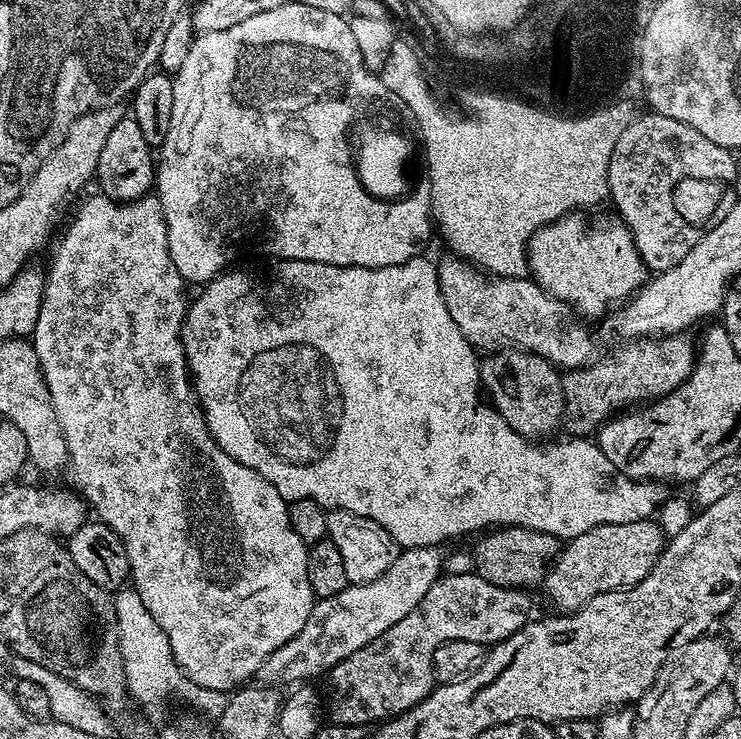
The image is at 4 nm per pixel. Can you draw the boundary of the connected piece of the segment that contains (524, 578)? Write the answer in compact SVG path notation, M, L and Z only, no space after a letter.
M500 526L488 530L479 537L476 548L471 549L476 563L475 575L482 577L499 588L519 588L532 590L546 575L550 561L559 553L562 544L555 536L545 532L532 532L528 528Z

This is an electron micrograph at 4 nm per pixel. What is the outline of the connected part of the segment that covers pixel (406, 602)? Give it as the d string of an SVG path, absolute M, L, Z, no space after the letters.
M439 545L401 549L389 569L378 578L374 578L374 582L349 584L338 594L317 599L310 610L310 618L306 618L306 626L302 626L302 630L298 630L298 634L294 634L294 638L290 638L286 646L278 646L278 650L274 650L274 654L270 654L266 662L262 662L255 679L264 686L296 686L301 682L312 682L315 676L327 677L332 668L338 666L338 662L350 658L354 650L362 650L362 646L374 642L378 634L386 634L386 630L418 606L434 582L440 579L445 555L445 551Z

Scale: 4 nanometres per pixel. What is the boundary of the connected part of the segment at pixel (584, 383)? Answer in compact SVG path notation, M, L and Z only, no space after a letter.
M687 335L657 336L655 338L640 338L635 342L628 342L625 348L612 352L609 356L593 359L582 368L565 371L562 376L564 383L564 418L563 423L573 437L588 438L599 429L601 424L612 419L614 414L643 406L653 400L661 400L670 394L682 382L686 382L692 368L696 365L698 355L694 344L687 340Z

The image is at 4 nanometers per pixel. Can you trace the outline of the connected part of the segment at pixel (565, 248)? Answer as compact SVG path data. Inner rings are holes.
M569 214L550 222L534 232L528 239L528 272L543 292L549 292L556 300L568 305L577 317L600 316L611 304L620 306L644 287L650 269L644 264L636 249L634 238L624 221L612 216L600 216L597 220L583 220L583 215Z

